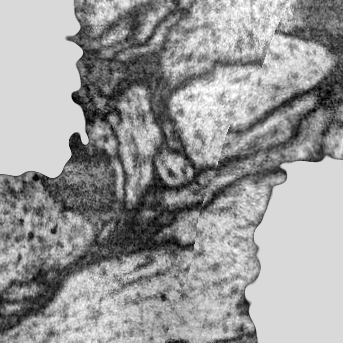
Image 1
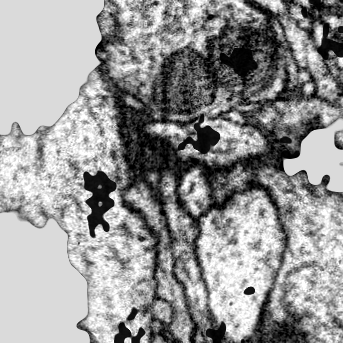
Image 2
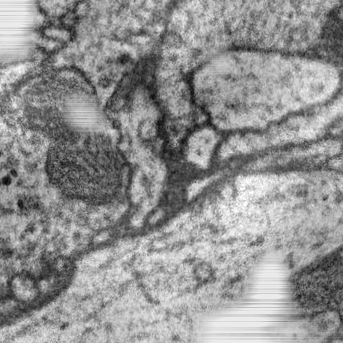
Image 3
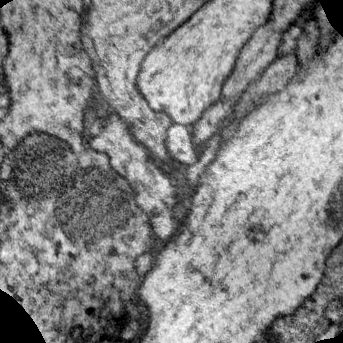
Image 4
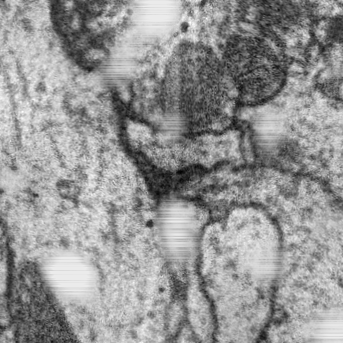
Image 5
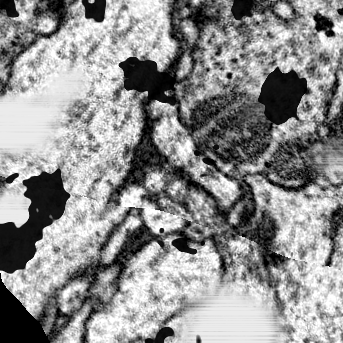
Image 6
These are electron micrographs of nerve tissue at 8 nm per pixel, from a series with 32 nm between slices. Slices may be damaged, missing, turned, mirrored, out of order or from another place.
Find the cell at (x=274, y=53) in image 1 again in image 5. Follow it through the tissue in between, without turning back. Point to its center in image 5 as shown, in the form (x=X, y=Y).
(x=237, y=255)

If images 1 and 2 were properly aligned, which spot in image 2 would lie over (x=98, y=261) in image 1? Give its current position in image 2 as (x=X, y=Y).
(x=112, y=98)

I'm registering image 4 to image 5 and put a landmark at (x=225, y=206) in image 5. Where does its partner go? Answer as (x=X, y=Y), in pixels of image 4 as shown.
(x=155, y=114)

